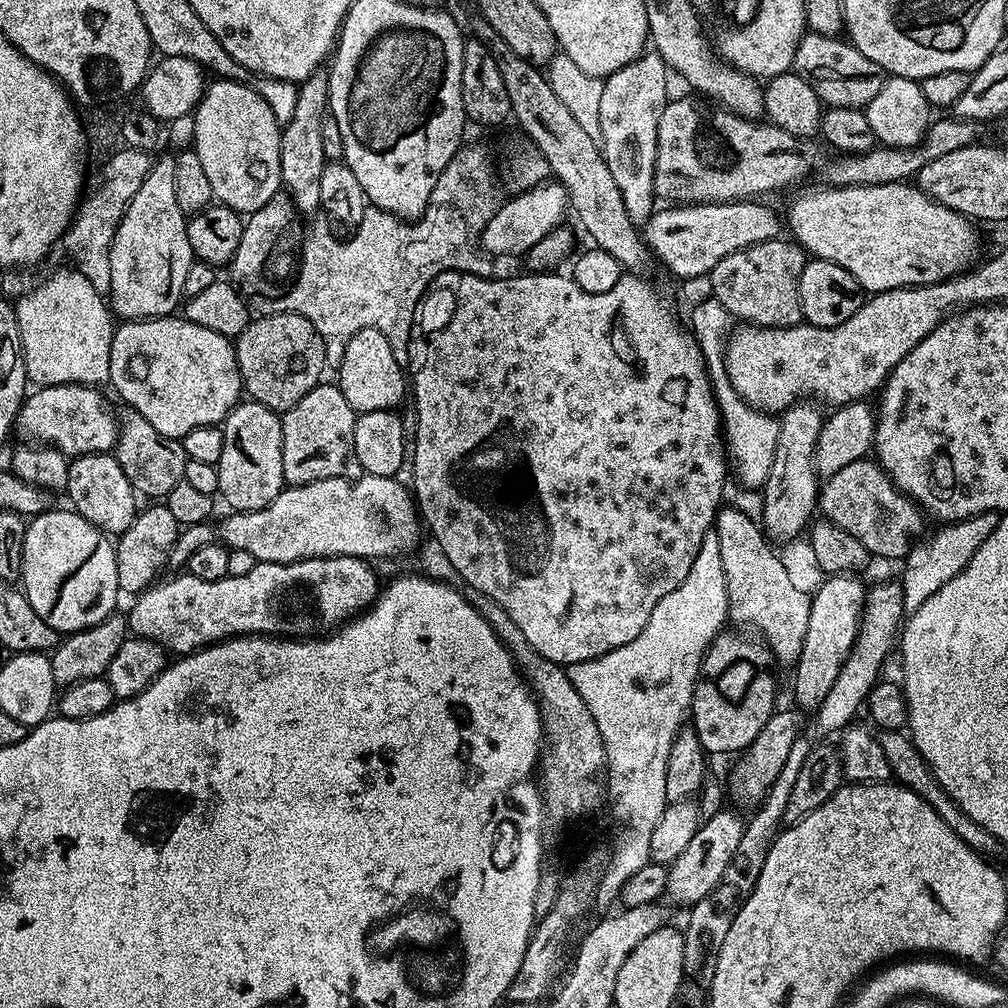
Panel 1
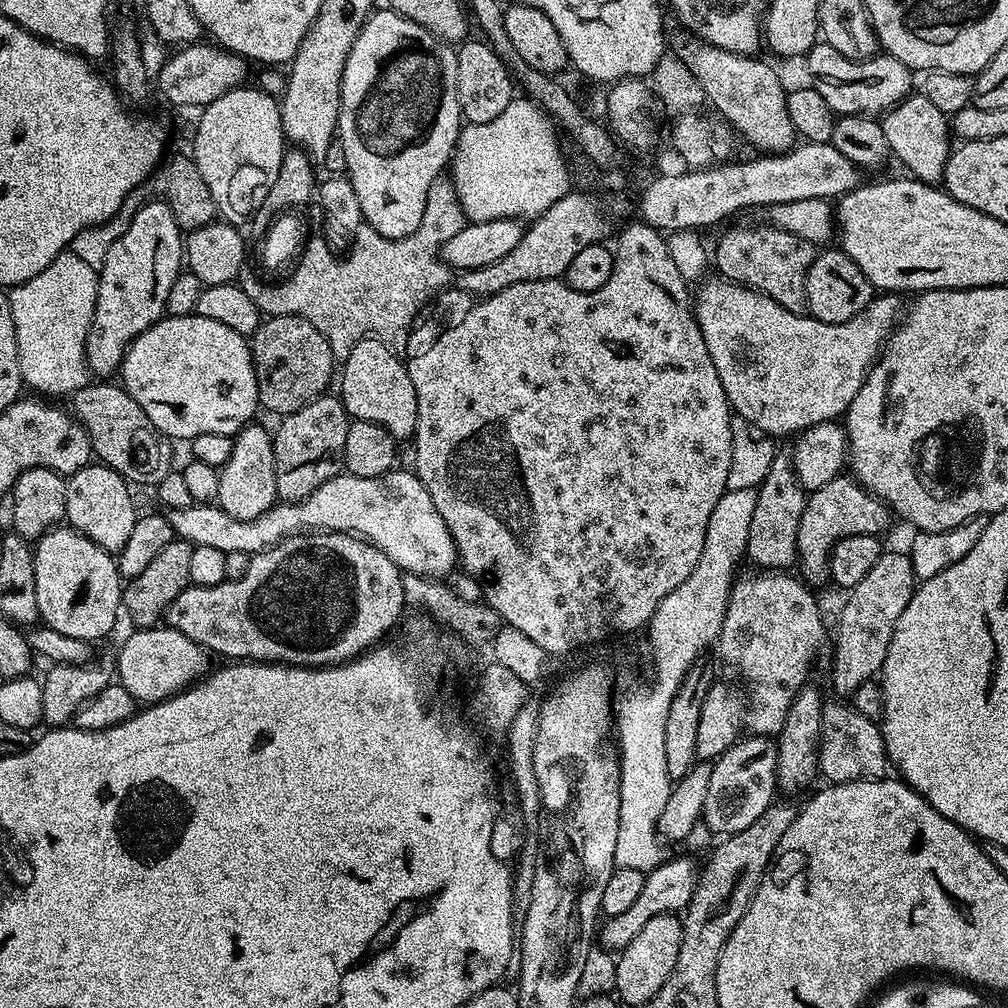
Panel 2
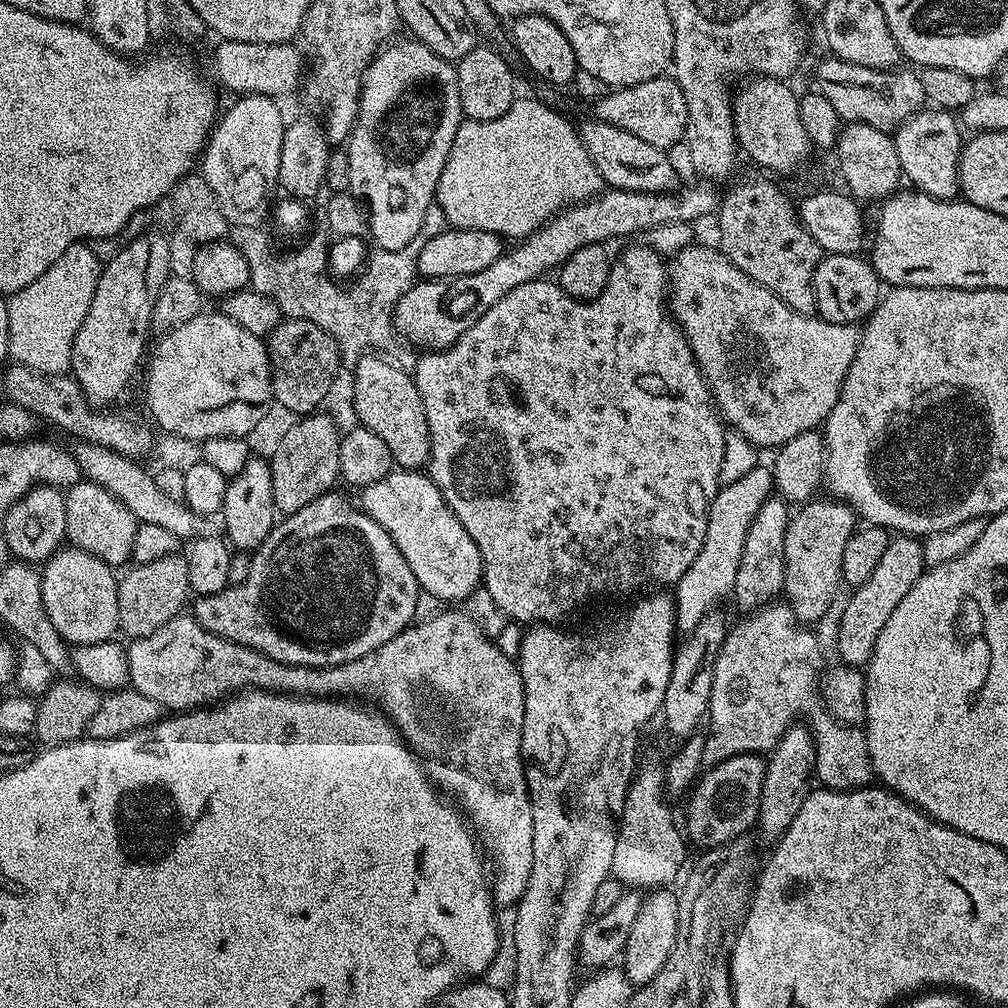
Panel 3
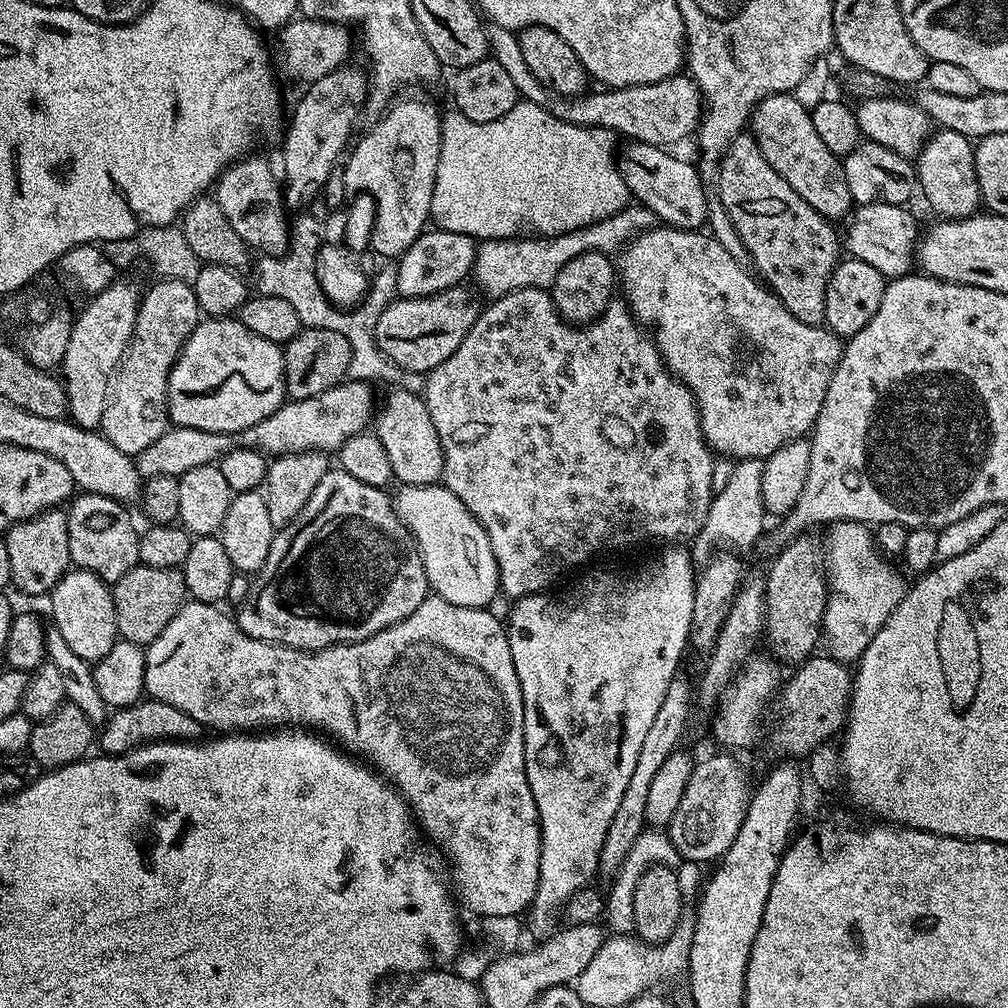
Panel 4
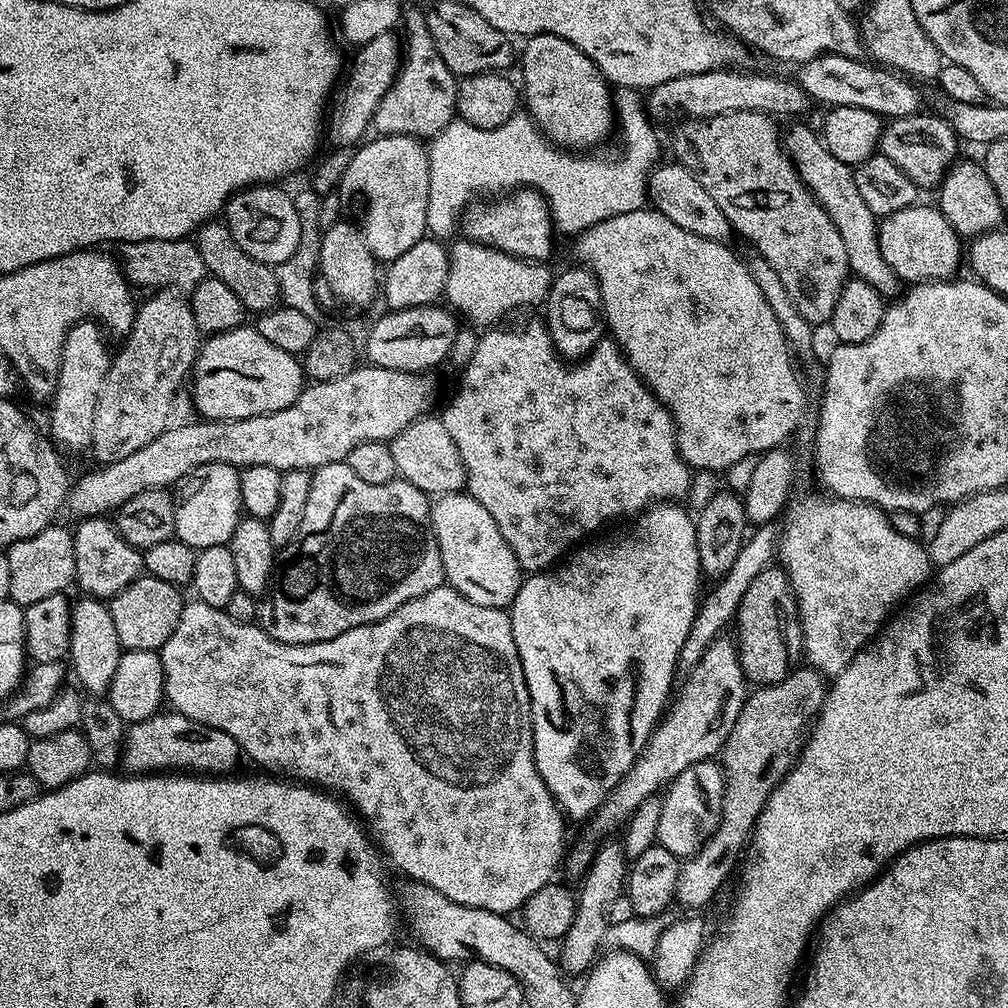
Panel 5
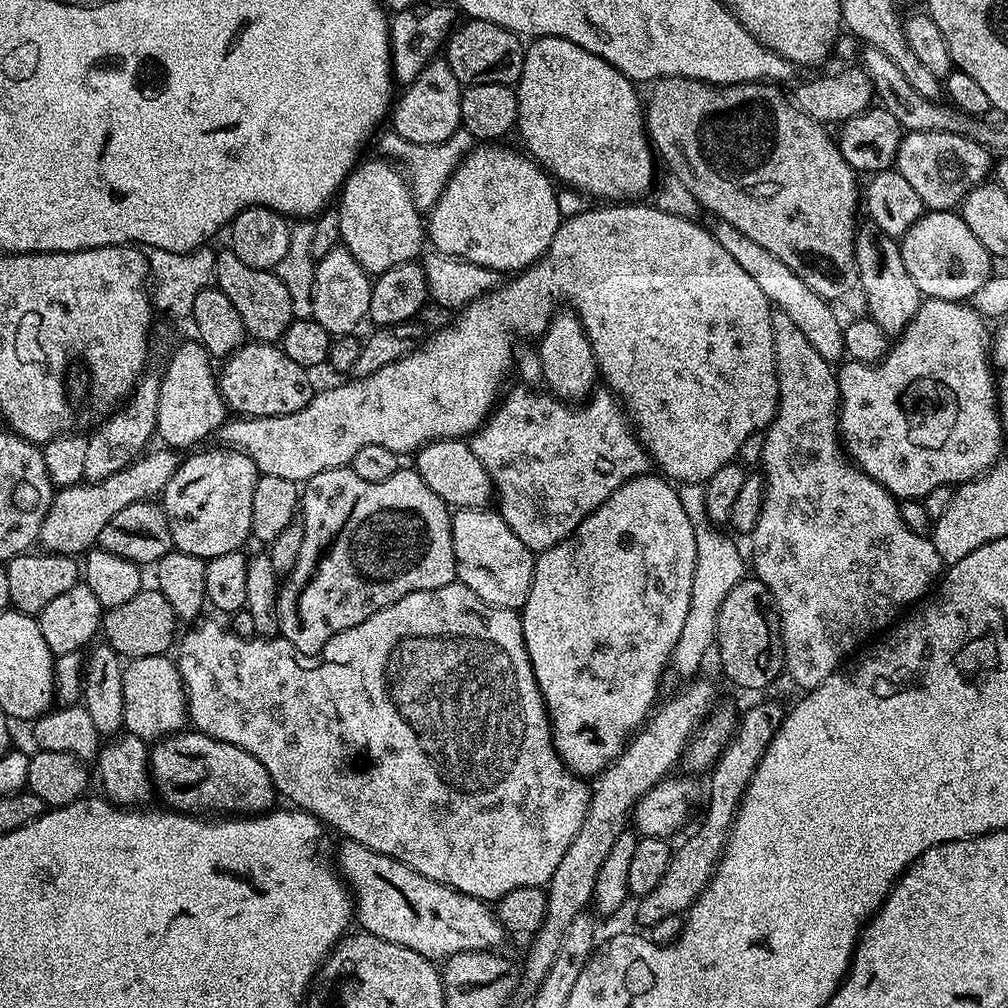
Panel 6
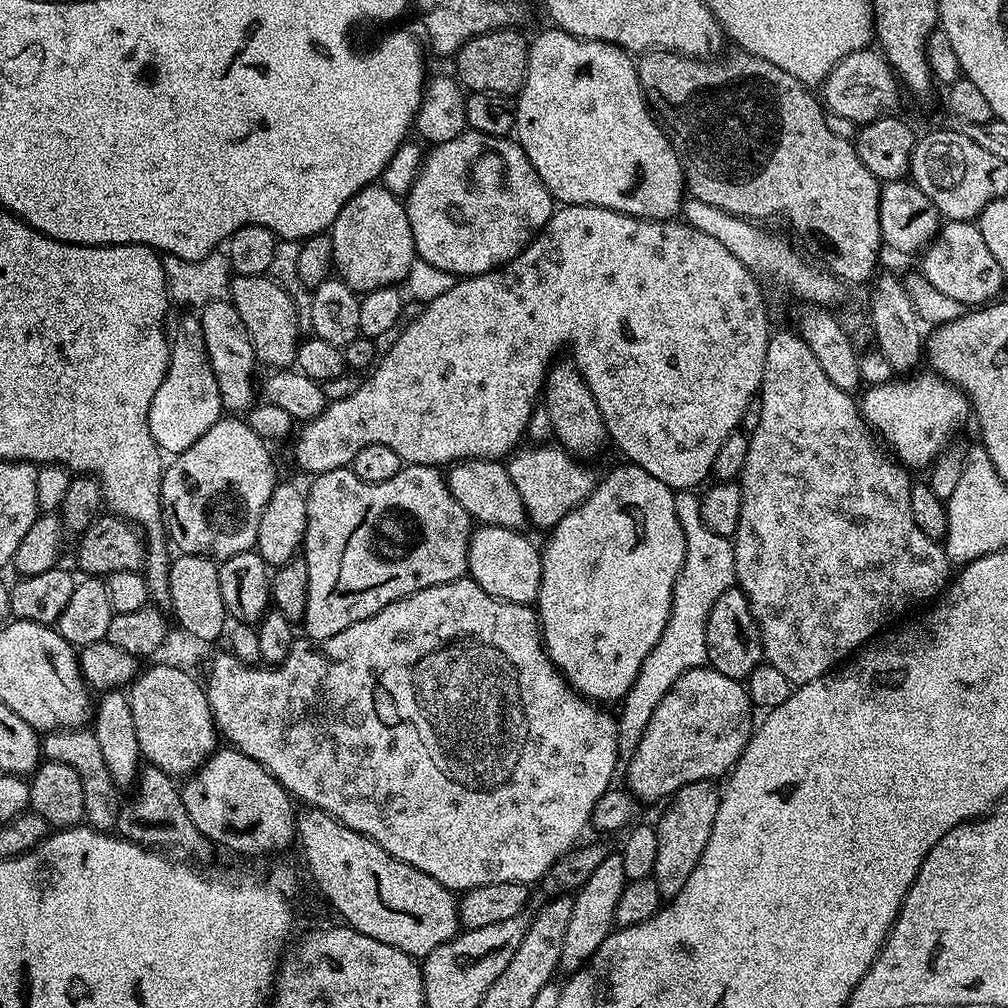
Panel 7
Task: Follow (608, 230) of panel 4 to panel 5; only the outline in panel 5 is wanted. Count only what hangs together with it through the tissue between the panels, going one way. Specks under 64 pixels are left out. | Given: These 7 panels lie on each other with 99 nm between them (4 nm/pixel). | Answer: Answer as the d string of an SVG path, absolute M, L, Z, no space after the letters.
M461 240L449 247L449 264L446 286L447 305L462 318L484 322L494 316L502 317L518 306L543 301L548 294L554 274L545 263L522 260L496 248L477 244L475 241Z

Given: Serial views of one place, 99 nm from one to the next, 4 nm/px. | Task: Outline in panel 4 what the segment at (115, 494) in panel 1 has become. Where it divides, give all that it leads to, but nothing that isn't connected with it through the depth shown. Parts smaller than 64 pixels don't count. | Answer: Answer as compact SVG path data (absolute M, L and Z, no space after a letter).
M85 492L77 495L67 505L66 511L70 534L70 558L76 568L102 578L105 584L111 586L118 582L118 578L122 578L122 574L126 574L140 563L138 558L140 532L125 505L102 494Z

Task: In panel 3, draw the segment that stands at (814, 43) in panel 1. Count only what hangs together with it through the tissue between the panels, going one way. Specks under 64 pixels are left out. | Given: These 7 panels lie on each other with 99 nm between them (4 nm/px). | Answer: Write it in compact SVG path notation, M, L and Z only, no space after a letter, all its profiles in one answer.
M827 59L816 72L816 80L820 83L818 92L828 99L834 110L838 110L841 121L874 126L874 130L892 134L925 107L922 82L915 71L881 70Z

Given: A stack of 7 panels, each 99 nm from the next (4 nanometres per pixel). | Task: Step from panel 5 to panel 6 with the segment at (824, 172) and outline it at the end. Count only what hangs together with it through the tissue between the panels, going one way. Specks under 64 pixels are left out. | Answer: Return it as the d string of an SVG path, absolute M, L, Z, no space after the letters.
M861 223L856 230L856 265L860 275L858 288L859 291L864 291L864 304L868 307L867 315L874 322L878 322L878 326L882 326L882 330L887 336L899 337L900 333L906 330L906 326L910 326L914 314L918 314L922 303L922 297L914 278L910 278L910 274L906 274L906 262L902 262L899 243L893 237L887 236L876 224Z

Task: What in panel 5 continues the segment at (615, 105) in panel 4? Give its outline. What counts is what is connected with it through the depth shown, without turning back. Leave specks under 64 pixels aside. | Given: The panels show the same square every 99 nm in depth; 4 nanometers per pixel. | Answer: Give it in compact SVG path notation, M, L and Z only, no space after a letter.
M717 70L702 74L686 74L682 78L674 78L670 82L662 82L651 89L646 96L647 113L653 121L691 118L708 120L718 114L727 112L764 112L776 118L800 118L810 105L810 97L801 90L799 83L782 80L778 76L758 76L754 72L744 70Z

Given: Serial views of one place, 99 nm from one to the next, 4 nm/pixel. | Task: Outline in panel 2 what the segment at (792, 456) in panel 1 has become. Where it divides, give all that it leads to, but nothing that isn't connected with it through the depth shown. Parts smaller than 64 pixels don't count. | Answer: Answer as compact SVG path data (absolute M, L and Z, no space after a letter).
M777 451L770 462L769 472L756 488L754 518L750 518L747 559L752 559L760 570L788 570L796 560L798 522L802 522L802 510L806 493L798 478L792 473L792 457L787 451Z

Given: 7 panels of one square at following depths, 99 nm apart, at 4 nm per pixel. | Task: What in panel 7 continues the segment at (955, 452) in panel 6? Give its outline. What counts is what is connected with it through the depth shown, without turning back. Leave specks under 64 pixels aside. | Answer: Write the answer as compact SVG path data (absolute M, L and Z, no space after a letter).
M931 370L923 371L912 374L917 376L893 378L887 384L871 385L868 393L858 400L860 413L868 427L891 449L895 459L909 470L927 469L949 447L948 439L952 432L958 431L964 419L970 416L968 397L959 388Z

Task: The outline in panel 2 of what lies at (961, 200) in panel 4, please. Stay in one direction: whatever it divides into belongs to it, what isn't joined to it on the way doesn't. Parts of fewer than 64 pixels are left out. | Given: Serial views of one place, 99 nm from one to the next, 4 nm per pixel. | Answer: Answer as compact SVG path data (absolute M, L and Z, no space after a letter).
M923 94L909 95L907 100L883 113L880 125L886 134L889 153L895 159L897 156L915 179L933 186L943 181L950 151L950 120L938 106L932 105L930 98Z

